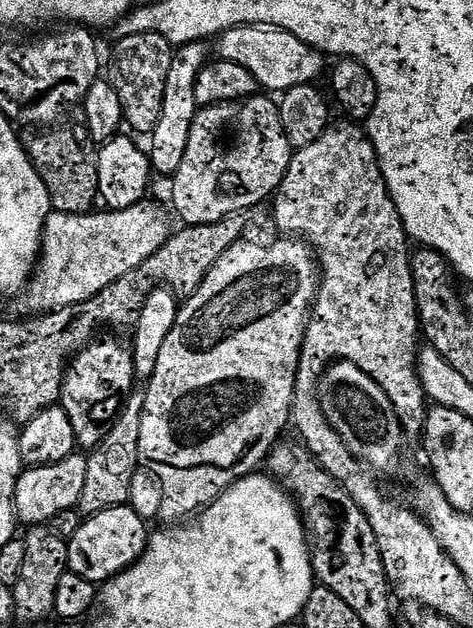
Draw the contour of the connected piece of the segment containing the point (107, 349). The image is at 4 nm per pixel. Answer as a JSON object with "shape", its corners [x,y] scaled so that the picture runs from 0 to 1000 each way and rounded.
{"shape":[[[211,540],[186,545],[150,572],[133,602],[129,627],[135,651],[154,674],[161,707],[184,718],[197,718],[211,707],[285,616],[285,572],[279,557],[275,562],[239,540]]]}

